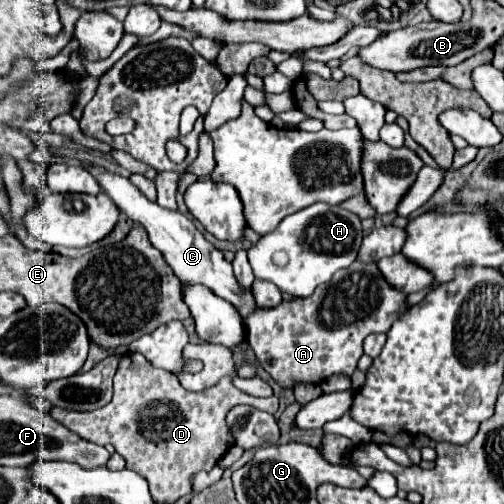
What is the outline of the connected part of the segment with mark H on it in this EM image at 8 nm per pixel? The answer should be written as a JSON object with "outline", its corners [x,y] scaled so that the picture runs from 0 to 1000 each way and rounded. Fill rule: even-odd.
{"outline":[[[627,401],[591,417],[587,425],[567,429],[560,444],[520,468],[512,484],[492,496],[492,516],[500,524],[504,548],[544,560],[560,579],[575,587],[615,587],[635,563],[651,560],[671,536],[690,532],[710,512],[710,492],[718,484],[718,437],[679,409],[659,409],[643,401]],[[552,496],[567,496],[575,508],[571,528],[556,532],[540,520],[540,504]]]}

